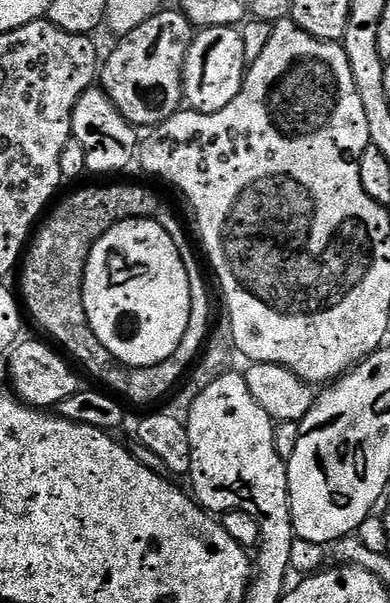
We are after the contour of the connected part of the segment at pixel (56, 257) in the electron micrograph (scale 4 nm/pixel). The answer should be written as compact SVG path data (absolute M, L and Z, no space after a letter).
M124 182L117 186L92 186L89 190L76 190L69 198L61 197L51 207L50 213L43 219L44 227L42 222L23 255L19 293L27 313L28 310L32 313L33 320L73 363L81 362L85 375L96 370L96 362L104 362L104 353L108 351L98 336L94 336L94 328L90 328L84 307L84 269L88 257L96 241L110 227L125 222L127 218L156 218L155 194L155 189L127 186Z

